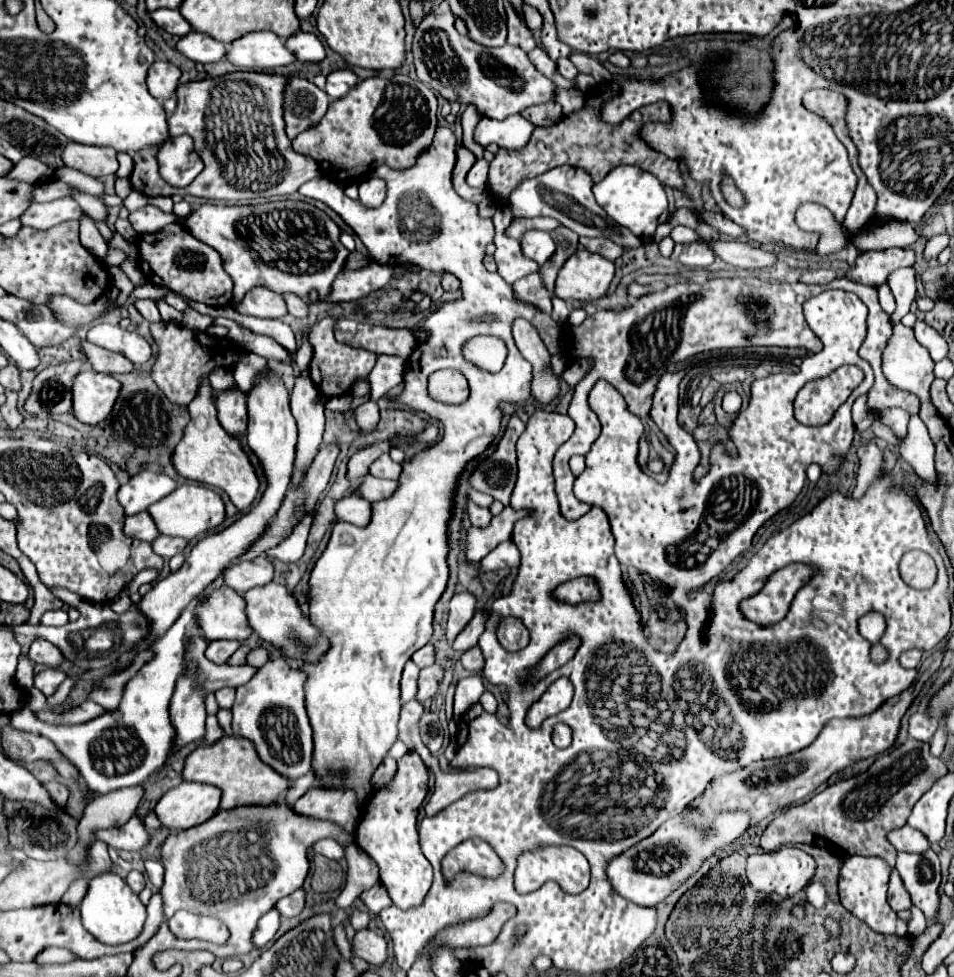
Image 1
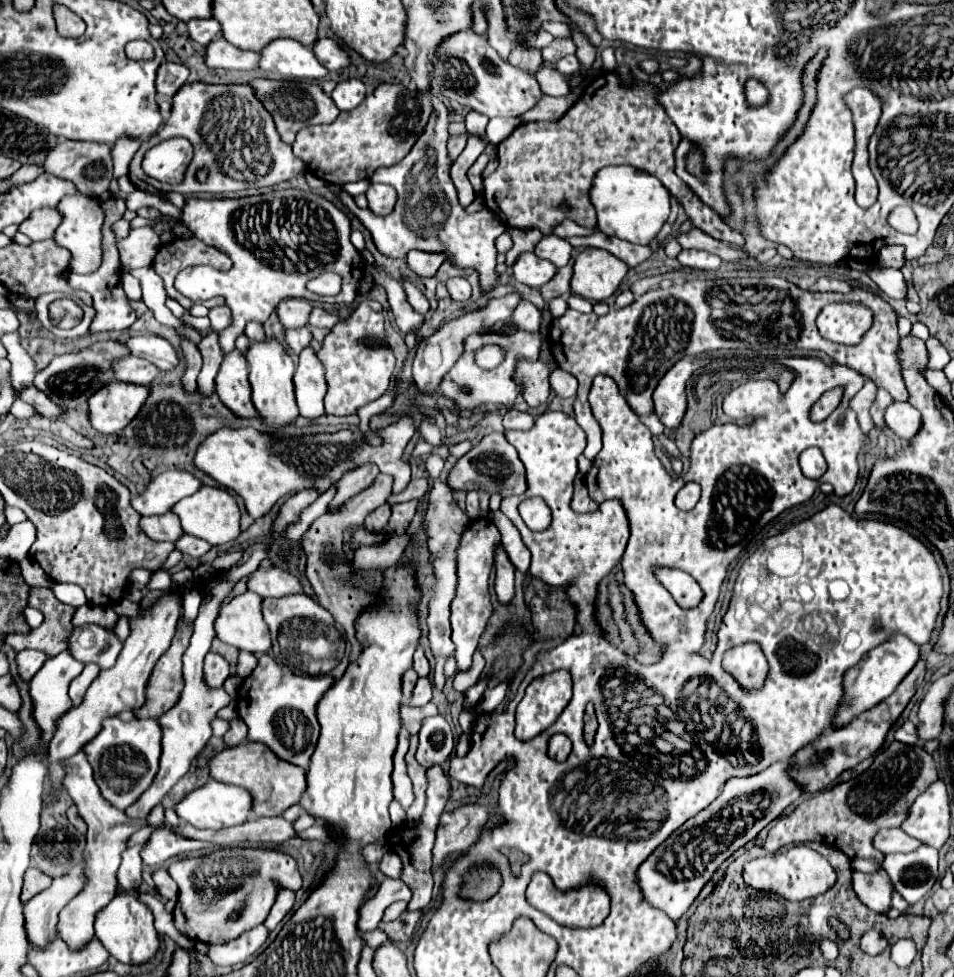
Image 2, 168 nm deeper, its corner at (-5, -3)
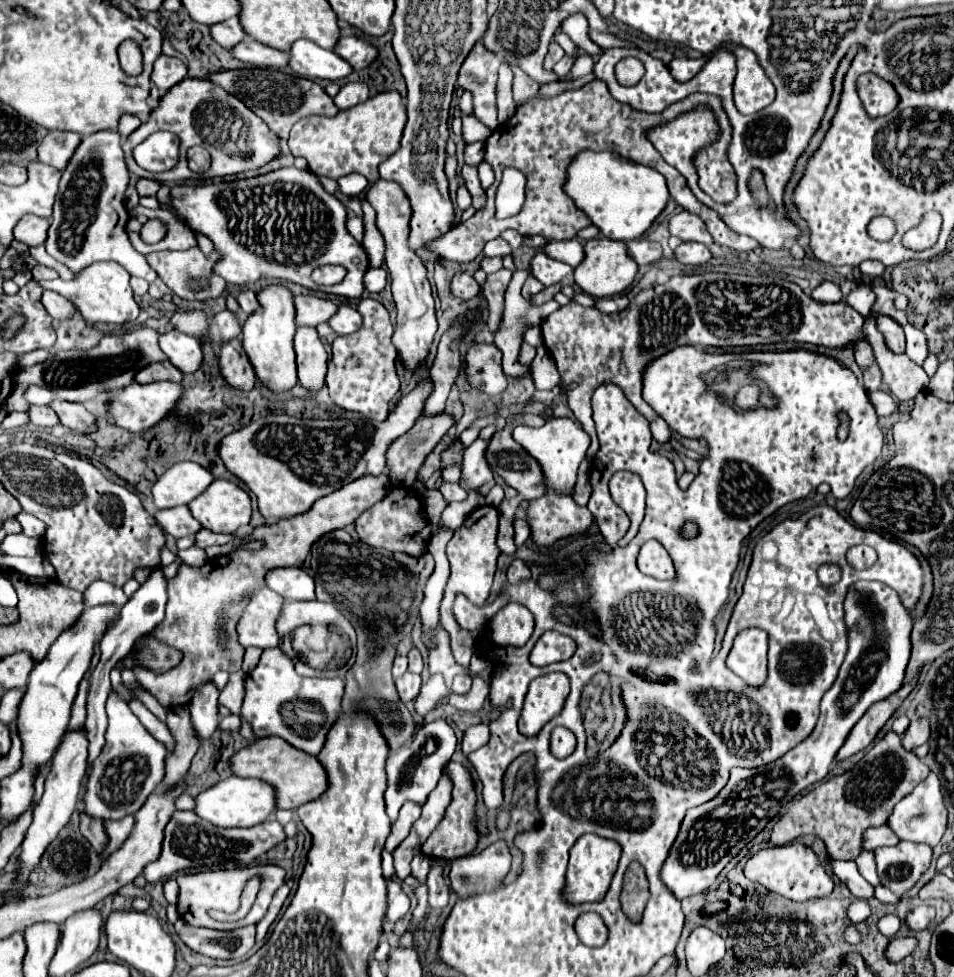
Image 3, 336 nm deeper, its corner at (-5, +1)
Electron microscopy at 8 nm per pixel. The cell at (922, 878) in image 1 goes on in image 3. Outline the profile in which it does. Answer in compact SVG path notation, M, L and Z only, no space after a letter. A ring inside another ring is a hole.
M900 842L896 846L876 848L874 852L876 852L876 866L878 866L878 876L882 880L882 886L890 888L896 896L904 896L928 870L932 860L932 848L928 844L918 844L918 842Z

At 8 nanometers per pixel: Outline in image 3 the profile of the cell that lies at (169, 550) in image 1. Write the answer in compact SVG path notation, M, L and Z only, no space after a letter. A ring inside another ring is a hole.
M200 530L196 532L196 546L198 548L208 548L208 546L214 546L214 544L228 544L228 542L234 542L236 536L230 536L230 534L216 534L216 532L210 532L210 530Z

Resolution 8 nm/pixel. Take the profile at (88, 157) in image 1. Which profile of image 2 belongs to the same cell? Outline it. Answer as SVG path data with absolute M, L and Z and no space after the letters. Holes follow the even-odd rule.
M60 140L52 150L48 150L44 160L44 170L58 178L70 180L76 188L88 196L100 196L108 190L112 182L112 156L106 144L80 142L80 140Z

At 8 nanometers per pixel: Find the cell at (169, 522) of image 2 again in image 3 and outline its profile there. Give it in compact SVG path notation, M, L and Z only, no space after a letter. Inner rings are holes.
M180 506L180 508L166 508L166 510L156 510L154 514L156 522L160 524L160 528L174 536L176 540L182 536L194 536L202 526L198 520L192 518L188 506Z

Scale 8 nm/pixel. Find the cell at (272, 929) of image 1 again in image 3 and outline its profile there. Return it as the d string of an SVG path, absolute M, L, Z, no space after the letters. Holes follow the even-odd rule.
M176 920L174 928L190 950L216 960L240 960L256 940L254 926L244 926L232 932L218 932L208 928L194 928L184 920Z

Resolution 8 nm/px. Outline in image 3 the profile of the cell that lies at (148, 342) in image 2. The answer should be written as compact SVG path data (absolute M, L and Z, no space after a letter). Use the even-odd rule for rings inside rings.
M176 328L160 336L160 350L184 374L196 372L202 362L202 350L198 340Z

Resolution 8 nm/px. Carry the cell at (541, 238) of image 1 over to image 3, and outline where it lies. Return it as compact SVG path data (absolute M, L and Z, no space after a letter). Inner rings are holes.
M562 240L562 242L548 242L544 248L542 248L544 254L548 254L550 258L554 260L560 260L572 268L576 268L582 258L584 258L584 248L578 240Z

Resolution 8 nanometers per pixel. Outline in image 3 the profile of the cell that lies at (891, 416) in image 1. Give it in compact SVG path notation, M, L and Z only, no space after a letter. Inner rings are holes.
M874 362L868 370L864 370L864 386L868 392L876 392L882 386L882 378L880 378L880 368Z

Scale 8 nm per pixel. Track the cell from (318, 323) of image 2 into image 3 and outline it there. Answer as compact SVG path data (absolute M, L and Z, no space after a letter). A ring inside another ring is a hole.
M342 304L336 310L336 316L332 316L332 320L328 320L328 326L336 334L352 334L362 326L362 316L356 312L356 308Z

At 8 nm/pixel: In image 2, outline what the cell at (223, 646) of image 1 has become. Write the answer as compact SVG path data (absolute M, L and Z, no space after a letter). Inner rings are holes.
M208 652L204 658L204 682L210 688L220 688L224 684L224 680L228 678L228 674L230 674L228 662L222 656Z

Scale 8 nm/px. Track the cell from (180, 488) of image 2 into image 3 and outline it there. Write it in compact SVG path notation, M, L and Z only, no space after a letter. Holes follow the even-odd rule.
M180 462L170 466L160 480L152 486L152 498L156 508L172 508L188 504L202 494L214 476L196 462Z

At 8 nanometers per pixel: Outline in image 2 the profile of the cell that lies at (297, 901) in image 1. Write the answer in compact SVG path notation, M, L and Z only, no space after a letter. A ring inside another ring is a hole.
M280 888L280 892L276 896L276 902L274 902L268 918L264 920L264 926L268 930L274 930L282 922L282 918L292 910L292 906L294 906L294 892Z

